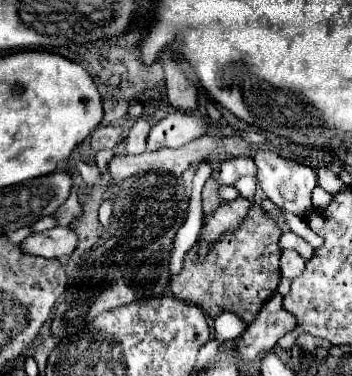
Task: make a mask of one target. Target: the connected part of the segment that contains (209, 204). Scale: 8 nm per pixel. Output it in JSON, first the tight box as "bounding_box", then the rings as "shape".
{"bounding_box":[202,178,224,214],"shape":[[[208,178],[208,180],[206,180],[204,192],[202,192],[202,200],[204,200],[204,214],[210,212],[210,208],[214,208],[216,204],[224,202],[224,200],[218,196],[218,182],[216,182],[216,178]]]}

